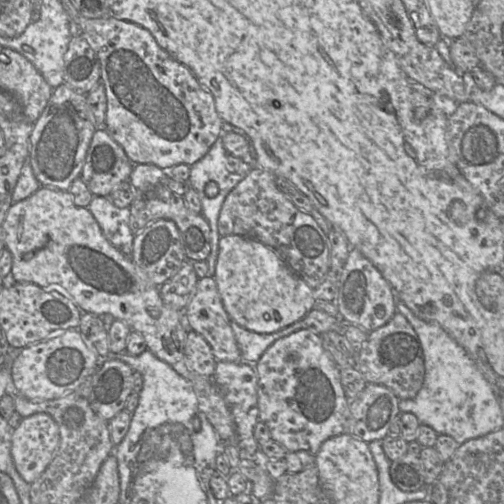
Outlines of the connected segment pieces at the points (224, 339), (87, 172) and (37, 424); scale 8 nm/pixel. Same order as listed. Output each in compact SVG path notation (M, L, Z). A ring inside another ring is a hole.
M213 277L199 278L195 293L184 309L184 315L189 328L202 335L207 341L216 361L241 361L241 353L231 327L231 319L223 306Z
M105 125L97 126L86 153L81 178L94 196L109 197L121 182L129 179L134 164L127 157L124 149L108 133Z
M47 413L24 417L12 430L11 456L25 482L33 483L45 471L55 457L59 443L59 426Z

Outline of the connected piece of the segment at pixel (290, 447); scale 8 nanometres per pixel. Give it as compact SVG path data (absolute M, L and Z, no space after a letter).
M300 329L271 344L254 365L257 374L259 420L269 429L271 439L289 452L306 451L315 455L322 443L340 434L347 434L349 400L341 382L339 367L322 346L321 335Z

